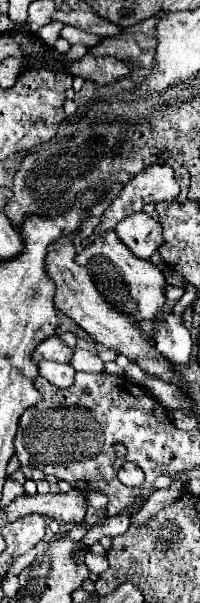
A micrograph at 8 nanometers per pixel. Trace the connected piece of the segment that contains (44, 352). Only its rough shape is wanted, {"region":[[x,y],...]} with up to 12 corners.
{"region":[[59,336],[41,342],[33,360],[71,362],[73,348]]}

